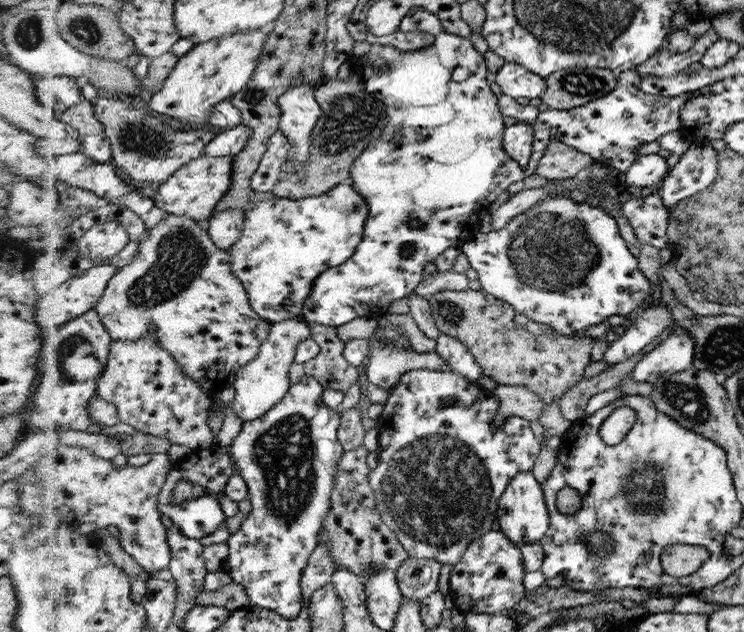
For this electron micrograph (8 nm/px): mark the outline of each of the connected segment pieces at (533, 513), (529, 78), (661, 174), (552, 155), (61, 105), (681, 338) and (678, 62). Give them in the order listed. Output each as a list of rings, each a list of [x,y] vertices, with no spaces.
[[[528,471],[514,477],[501,496],[501,504],[498,507],[498,530],[505,533],[518,548],[539,543],[548,534],[549,527],[552,526],[552,517],[549,515],[545,496],[542,496],[543,489],[540,488],[540,481],[536,482],[534,478],[532,474],[528,474]]]
[[[505,63],[492,74],[492,78],[500,86],[503,94],[515,99],[538,98],[546,90],[546,82],[542,77],[520,64]]]
[[[655,154],[638,155],[637,160],[626,171],[625,182],[634,186],[636,190],[650,191],[660,187],[661,182],[669,172],[669,163],[666,157]]]
[[[552,139],[542,155],[535,173],[547,180],[558,181],[581,176],[594,162],[593,157],[560,140]]]
[[[36,77],[35,93],[39,103],[50,112],[54,107],[58,113],[82,103],[83,79],[78,77]]]
[[[672,333],[660,345],[647,352],[631,372],[634,382],[648,383],[650,375],[685,371],[693,366],[695,341],[692,333]]]
[[[709,28],[704,34],[696,36],[696,42],[690,50],[674,54],[667,48],[663,49],[662,52],[654,55],[653,59],[646,60],[635,70],[641,78],[648,75],[655,75],[656,77],[675,76],[678,72],[687,70],[693,63],[700,61],[708,47],[716,43],[719,38],[716,29]]]

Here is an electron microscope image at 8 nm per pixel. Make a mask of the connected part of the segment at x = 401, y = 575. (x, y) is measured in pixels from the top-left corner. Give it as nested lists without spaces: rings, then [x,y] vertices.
[[[409,557],[402,563],[397,573],[397,580],[400,589],[404,593],[404,598],[409,598],[414,602],[420,602],[439,586],[439,574],[442,564],[436,559]]]

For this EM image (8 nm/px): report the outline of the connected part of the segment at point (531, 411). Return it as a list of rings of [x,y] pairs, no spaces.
[[[498,385],[492,392],[499,400],[498,418],[506,419],[510,416],[518,416],[524,417],[525,420],[537,420],[545,408],[540,396],[528,387]]]

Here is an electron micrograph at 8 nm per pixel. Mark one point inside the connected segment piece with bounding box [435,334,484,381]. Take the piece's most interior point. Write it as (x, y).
(461, 360)

